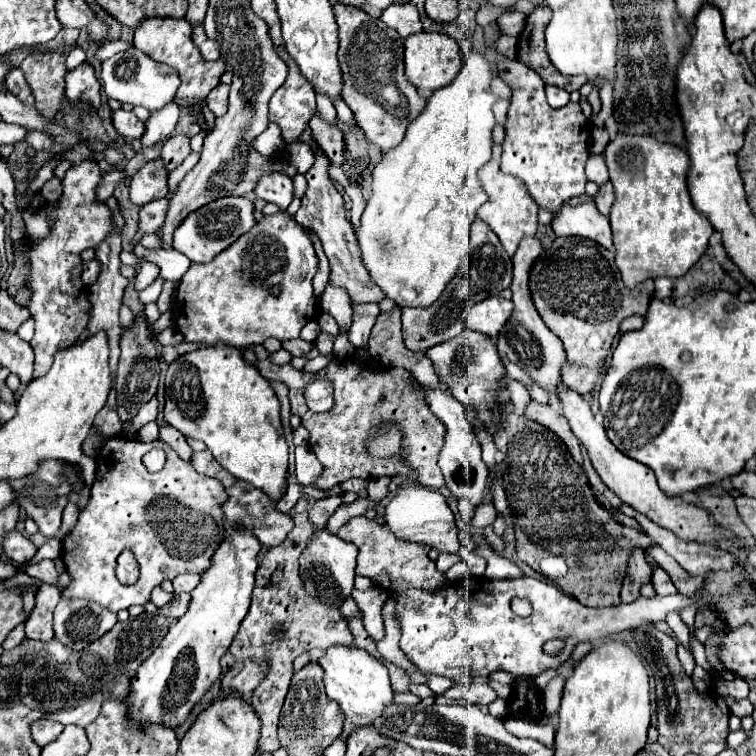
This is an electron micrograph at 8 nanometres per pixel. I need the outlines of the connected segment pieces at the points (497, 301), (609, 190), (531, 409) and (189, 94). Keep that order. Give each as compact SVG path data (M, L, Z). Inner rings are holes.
M490 296L478 304L474 304L468 312L468 326L478 332L486 332L488 336L496 338L506 320L512 314L512 300L502 296Z
M606 182L606 184L600 186L600 190L598 190L596 196L594 196L594 202L596 202L598 210L600 210L604 216L608 216L610 206L612 206L612 202L614 202L614 188L612 188L610 182Z
M532 402L532 404L526 408L526 418L534 420L534 422L540 422L542 426L550 428L552 432L556 432L556 434L564 440L564 444L570 448L570 452L574 452L574 458L578 460L578 464L582 464L580 442L578 442L578 438L570 432L570 426L568 426L566 418L554 411L549 405L536 404L536 402Z
M146 18L136 28L132 44L152 60L168 64L180 74L180 88L174 96L174 102L178 106L202 104L210 94L210 90L220 84L220 76L226 72L224 60L208 62L202 58L200 50L192 42L192 26L184 18Z

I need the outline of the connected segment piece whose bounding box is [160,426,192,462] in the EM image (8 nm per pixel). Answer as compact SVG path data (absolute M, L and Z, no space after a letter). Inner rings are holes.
M162 426L162 428L160 428L160 440L166 442L182 460L190 462L190 458L192 458L192 448L188 446L186 438L184 438L176 428L172 428L172 426Z

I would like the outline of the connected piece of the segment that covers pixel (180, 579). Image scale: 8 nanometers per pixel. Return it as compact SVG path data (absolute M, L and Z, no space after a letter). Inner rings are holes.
M180 574L172 580L174 584L174 594L182 594L182 592L192 592L192 588L196 588L200 580L200 574Z

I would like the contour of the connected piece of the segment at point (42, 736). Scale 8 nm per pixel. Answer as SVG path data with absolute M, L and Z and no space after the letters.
M36 720L32 724L32 736L34 736L34 742L44 748L48 742L54 740L54 736L58 736L62 732L62 724L60 722L52 722L52 720Z

